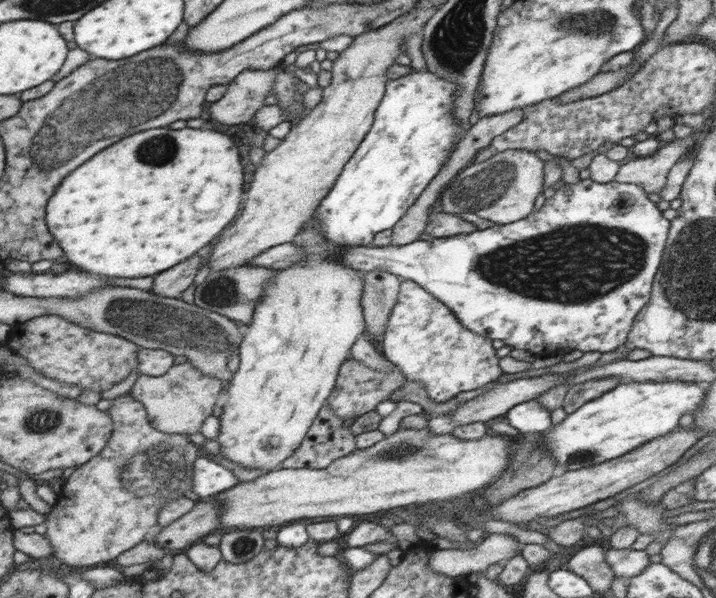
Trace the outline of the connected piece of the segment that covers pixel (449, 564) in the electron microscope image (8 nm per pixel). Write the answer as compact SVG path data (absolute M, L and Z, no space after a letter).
M486 534L472 549L433 549L428 565L432 571L454 577L473 577L492 564L503 564L519 554L523 545L503 534Z

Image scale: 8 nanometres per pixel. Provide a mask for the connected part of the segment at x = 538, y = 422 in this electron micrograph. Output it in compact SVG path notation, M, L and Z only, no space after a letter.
M534 400L512 406L506 413L507 424L523 434L543 433L553 425L549 419L550 411Z

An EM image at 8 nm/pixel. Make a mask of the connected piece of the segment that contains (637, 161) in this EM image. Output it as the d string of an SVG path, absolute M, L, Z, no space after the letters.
M691 128L691 135L683 139L667 142L647 157L629 157L625 159L615 173L613 181L638 184L648 194L656 195L663 188L668 170L687 150L693 149L695 133L699 130Z

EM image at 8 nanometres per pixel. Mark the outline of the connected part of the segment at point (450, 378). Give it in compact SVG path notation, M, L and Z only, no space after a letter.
M401 279L395 304L378 341L378 350L402 372L406 380L421 382L433 402L445 402L458 392L481 388L503 374L491 342L491 339L467 330L450 308L421 286Z

